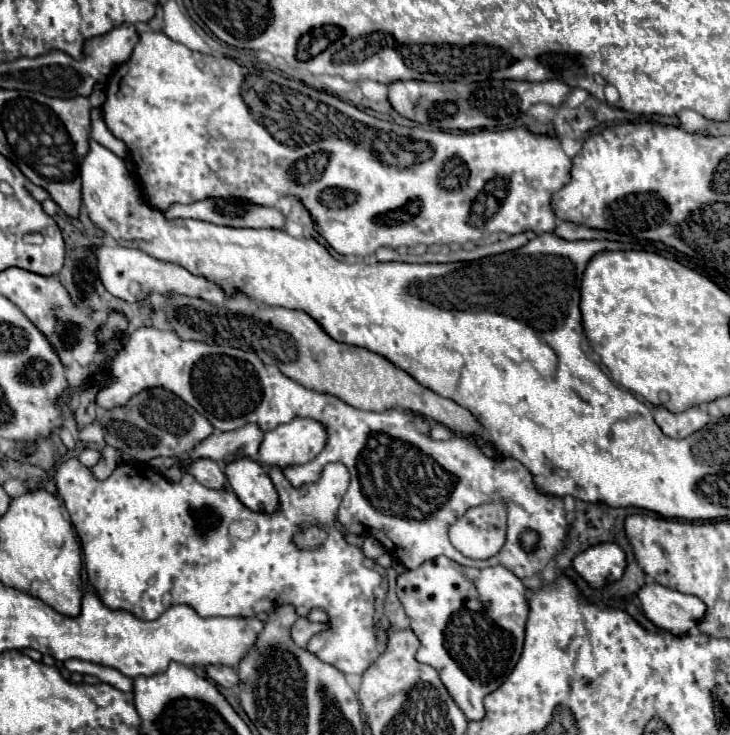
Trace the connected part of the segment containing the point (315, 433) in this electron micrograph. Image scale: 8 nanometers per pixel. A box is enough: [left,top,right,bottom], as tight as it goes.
[257,419,327,467]

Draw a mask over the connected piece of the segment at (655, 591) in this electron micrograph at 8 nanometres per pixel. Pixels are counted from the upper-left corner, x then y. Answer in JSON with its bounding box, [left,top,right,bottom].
[637,585,707,635]

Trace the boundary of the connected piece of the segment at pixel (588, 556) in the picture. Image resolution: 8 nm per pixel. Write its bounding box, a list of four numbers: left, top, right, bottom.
[573,543,625,589]

